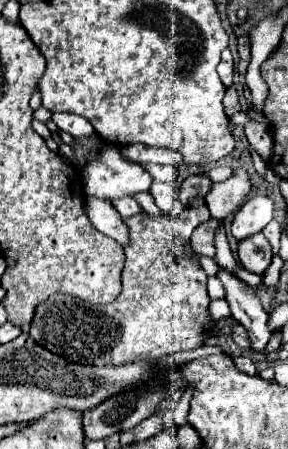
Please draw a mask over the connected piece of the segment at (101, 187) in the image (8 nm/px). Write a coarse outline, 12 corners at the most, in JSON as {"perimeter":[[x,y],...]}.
{"perimeter":[[107,144],[85,165],[85,194],[113,200],[147,192],[153,178]]}

